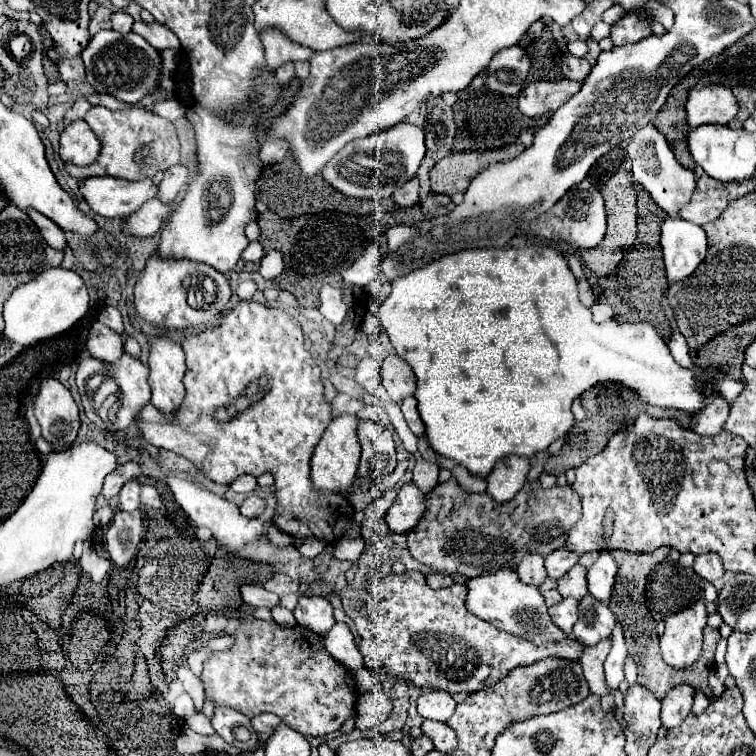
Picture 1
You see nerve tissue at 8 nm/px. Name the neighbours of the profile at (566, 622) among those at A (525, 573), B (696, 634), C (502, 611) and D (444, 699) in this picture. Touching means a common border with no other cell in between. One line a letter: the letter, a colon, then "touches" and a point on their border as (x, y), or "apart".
A: apart
B: apart
C: touches (554, 623)
D: apart

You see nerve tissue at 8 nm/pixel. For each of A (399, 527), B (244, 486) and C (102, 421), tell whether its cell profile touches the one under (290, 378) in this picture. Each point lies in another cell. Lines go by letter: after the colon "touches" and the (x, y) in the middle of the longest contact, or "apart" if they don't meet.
A: apart
B: touches (242, 475)
C: touches (138, 410)

